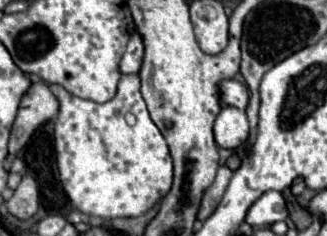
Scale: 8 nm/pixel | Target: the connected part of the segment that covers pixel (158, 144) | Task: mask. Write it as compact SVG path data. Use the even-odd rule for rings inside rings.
M125 74L117 96L105 104L77 98L57 84L49 86L61 102L53 130L59 182L71 206L83 214L97 218L141 216L171 190L169 148L147 112L139 86L139 74Z

